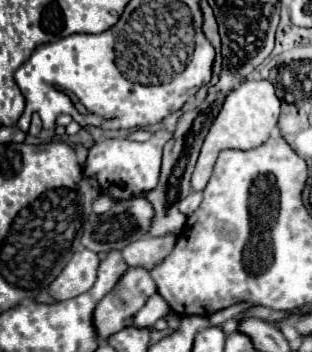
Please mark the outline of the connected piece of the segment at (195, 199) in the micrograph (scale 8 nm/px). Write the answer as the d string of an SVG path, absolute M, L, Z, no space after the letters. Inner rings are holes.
M190 192L182 202L180 202L180 212L184 216L190 216L202 202L202 192Z

